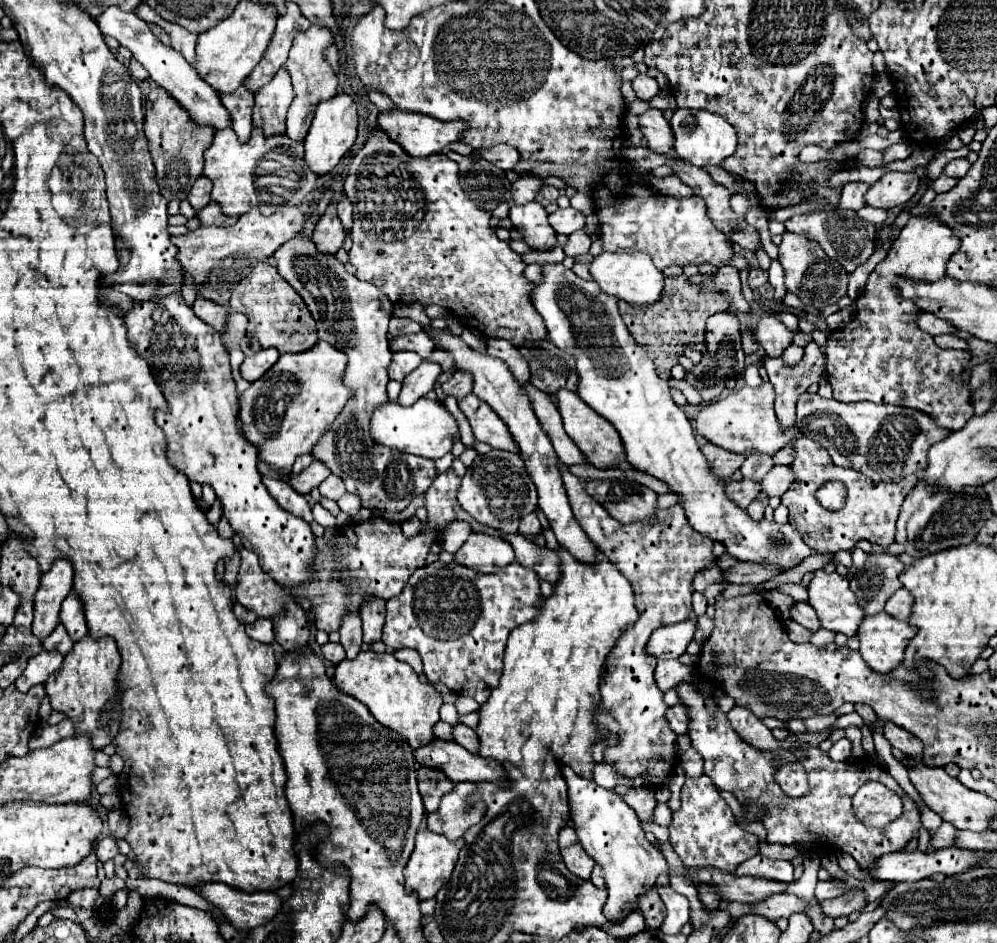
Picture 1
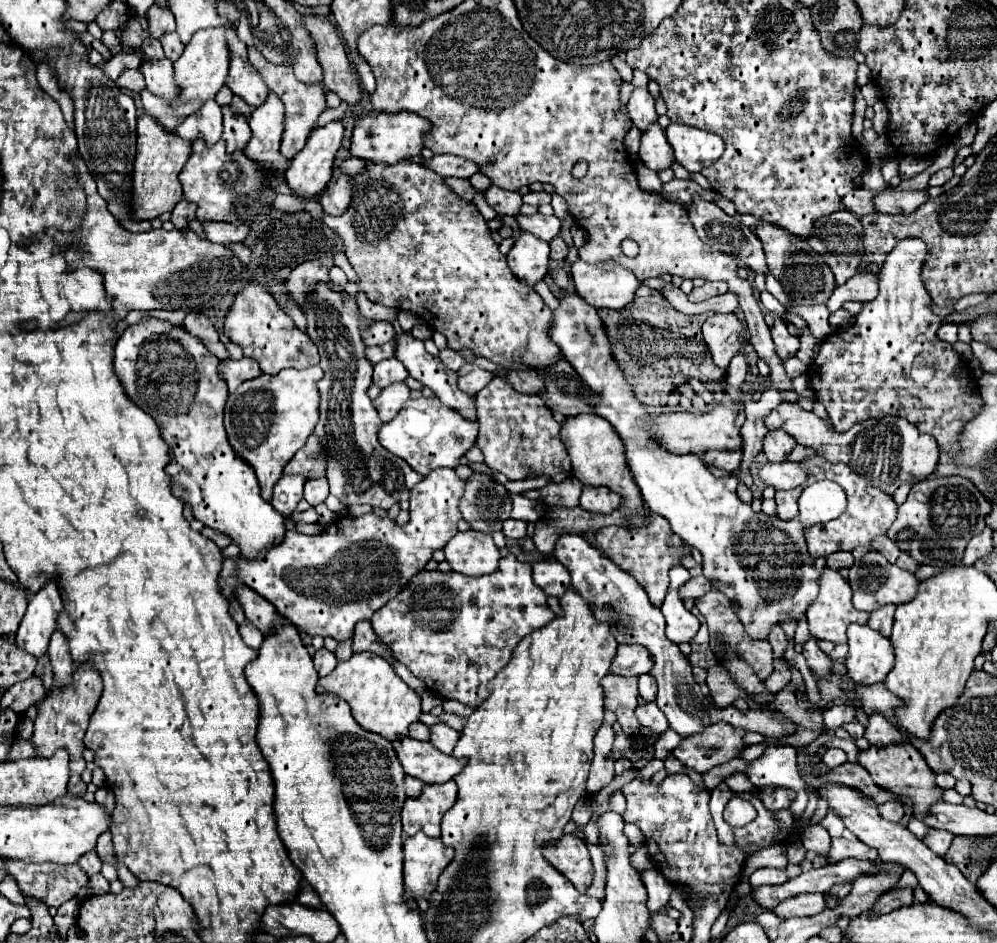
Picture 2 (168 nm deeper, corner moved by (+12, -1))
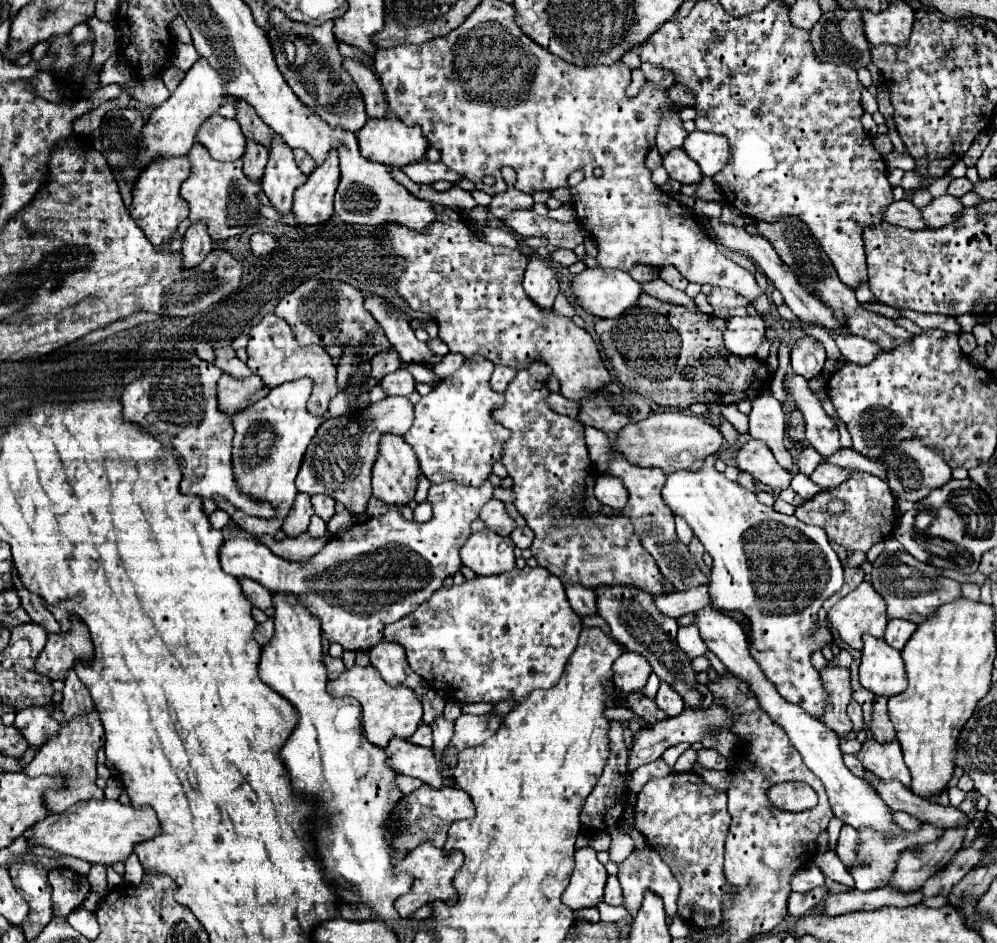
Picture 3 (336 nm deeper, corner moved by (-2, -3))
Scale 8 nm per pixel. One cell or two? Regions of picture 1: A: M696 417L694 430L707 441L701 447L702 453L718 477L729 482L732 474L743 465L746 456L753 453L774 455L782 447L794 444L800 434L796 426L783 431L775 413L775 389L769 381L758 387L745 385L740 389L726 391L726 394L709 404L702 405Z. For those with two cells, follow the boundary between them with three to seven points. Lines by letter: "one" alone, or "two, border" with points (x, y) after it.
A: two, border (707, 442), (726, 449), (745, 456)

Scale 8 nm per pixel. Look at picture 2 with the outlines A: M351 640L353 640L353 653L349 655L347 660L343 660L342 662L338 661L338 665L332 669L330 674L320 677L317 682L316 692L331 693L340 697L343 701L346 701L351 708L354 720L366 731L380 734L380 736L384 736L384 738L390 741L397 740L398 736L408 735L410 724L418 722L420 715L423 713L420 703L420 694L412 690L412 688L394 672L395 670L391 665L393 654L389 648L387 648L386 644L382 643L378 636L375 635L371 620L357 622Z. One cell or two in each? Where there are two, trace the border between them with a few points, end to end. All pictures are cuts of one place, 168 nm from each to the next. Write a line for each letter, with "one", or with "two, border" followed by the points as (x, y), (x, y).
A: two, border (353, 653), (367, 650), (372, 651), (377, 655), (381, 655), (390, 663)

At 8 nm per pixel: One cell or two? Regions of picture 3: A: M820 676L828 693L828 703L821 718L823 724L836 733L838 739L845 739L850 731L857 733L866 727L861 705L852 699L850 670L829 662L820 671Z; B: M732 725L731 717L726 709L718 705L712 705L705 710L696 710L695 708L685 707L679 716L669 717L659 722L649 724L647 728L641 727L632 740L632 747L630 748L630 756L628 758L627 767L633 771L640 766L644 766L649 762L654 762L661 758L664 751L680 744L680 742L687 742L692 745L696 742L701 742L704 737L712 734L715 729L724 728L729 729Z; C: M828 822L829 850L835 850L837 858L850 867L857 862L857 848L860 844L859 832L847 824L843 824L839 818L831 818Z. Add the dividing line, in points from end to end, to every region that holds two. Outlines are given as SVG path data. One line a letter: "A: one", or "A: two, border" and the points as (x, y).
A: two, border (851, 698), (847, 704), (846, 712), (853, 730)
B: one
C: two, border (844, 824), (838, 832), (839, 836), (836, 839), (835, 849)

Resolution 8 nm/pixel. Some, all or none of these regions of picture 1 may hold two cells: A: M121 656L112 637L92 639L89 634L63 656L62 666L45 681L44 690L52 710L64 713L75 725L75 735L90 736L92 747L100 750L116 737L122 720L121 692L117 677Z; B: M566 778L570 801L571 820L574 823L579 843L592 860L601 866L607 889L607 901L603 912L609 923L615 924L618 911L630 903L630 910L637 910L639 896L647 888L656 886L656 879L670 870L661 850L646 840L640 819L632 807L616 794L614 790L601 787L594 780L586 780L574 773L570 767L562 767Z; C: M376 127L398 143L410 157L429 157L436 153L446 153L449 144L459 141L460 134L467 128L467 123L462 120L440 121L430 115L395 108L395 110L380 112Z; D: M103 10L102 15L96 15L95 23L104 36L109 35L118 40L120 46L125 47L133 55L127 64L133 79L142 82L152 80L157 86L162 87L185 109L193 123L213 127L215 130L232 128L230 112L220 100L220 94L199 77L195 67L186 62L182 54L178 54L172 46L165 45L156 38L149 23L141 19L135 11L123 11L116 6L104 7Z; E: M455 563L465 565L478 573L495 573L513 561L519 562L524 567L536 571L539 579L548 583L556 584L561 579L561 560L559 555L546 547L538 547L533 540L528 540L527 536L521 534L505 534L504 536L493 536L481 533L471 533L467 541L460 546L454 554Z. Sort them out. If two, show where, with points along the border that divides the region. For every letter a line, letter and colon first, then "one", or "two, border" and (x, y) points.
A: one
B: one
C: one
D: two, border (132, 58), (137, 60), (148, 73), (150, 79)
E: two, border (504, 536), (504, 539), (514, 551), (515, 560)

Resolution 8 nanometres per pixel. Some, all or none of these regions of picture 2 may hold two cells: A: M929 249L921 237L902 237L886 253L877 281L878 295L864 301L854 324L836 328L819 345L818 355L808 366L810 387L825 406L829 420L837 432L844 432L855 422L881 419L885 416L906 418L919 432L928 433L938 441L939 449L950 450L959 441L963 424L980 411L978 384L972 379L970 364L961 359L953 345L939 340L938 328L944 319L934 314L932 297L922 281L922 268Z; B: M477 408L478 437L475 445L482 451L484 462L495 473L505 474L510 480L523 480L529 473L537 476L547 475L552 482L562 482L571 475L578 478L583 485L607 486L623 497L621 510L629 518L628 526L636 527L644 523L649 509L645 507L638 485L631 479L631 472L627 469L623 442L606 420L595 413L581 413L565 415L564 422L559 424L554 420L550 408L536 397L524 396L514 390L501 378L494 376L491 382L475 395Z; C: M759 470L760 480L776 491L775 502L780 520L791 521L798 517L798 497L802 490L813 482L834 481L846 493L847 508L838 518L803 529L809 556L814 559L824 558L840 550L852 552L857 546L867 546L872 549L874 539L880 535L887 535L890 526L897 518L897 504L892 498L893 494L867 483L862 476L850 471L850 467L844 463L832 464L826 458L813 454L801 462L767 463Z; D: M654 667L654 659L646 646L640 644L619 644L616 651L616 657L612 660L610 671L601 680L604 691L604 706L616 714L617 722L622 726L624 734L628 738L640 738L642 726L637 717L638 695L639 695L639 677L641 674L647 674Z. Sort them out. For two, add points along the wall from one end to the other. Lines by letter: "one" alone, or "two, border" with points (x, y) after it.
A: one
B: two, border (561, 424), (558, 435), (568, 454), (571, 474)
C: two, border (799, 462), (801, 469), (806, 474), (800, 485), (791, 489), (776, 491)
D: two, border (610, 671), (619, 675), (639, 676)

